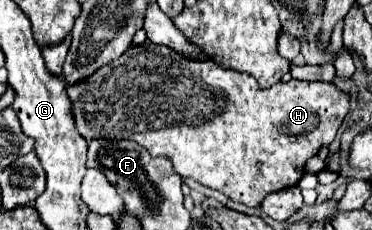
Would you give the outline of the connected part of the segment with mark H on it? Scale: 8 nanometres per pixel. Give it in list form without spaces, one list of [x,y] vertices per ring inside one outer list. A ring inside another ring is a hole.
[[[151,41],[131,45],[117,61],[103,65],[97,73],[77,85],[67,85],[67,95],[73,105],[71,109],[77,131],[87,141],[131,139],[153,153],[153,157],[169,157],[183,179],[193,177],[195,181],[219,189],[249,207],[261,205],[261,201],[273,191],[297,185],[303,177],[305,161],[313,157],[321,145],[335,139],[351,105],[349,93],[333,83],[291,79],[289,83],[279,81],[269,89],[261,89],[247,73],[221,69],[211,59],[187,59],[173,49],[153,45]],[[257,161],[263,163],[261,171],[257,171]]]

